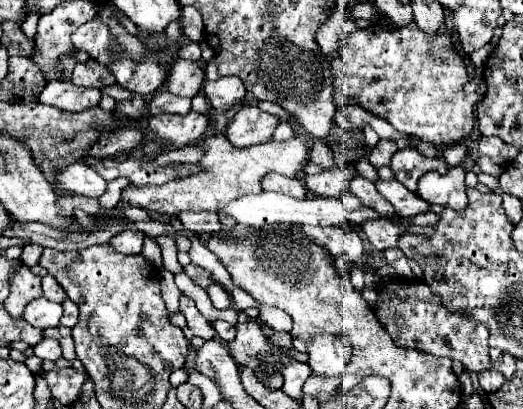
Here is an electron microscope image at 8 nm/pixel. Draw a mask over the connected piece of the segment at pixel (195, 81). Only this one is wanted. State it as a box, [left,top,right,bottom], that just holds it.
[166,60,204,98]

